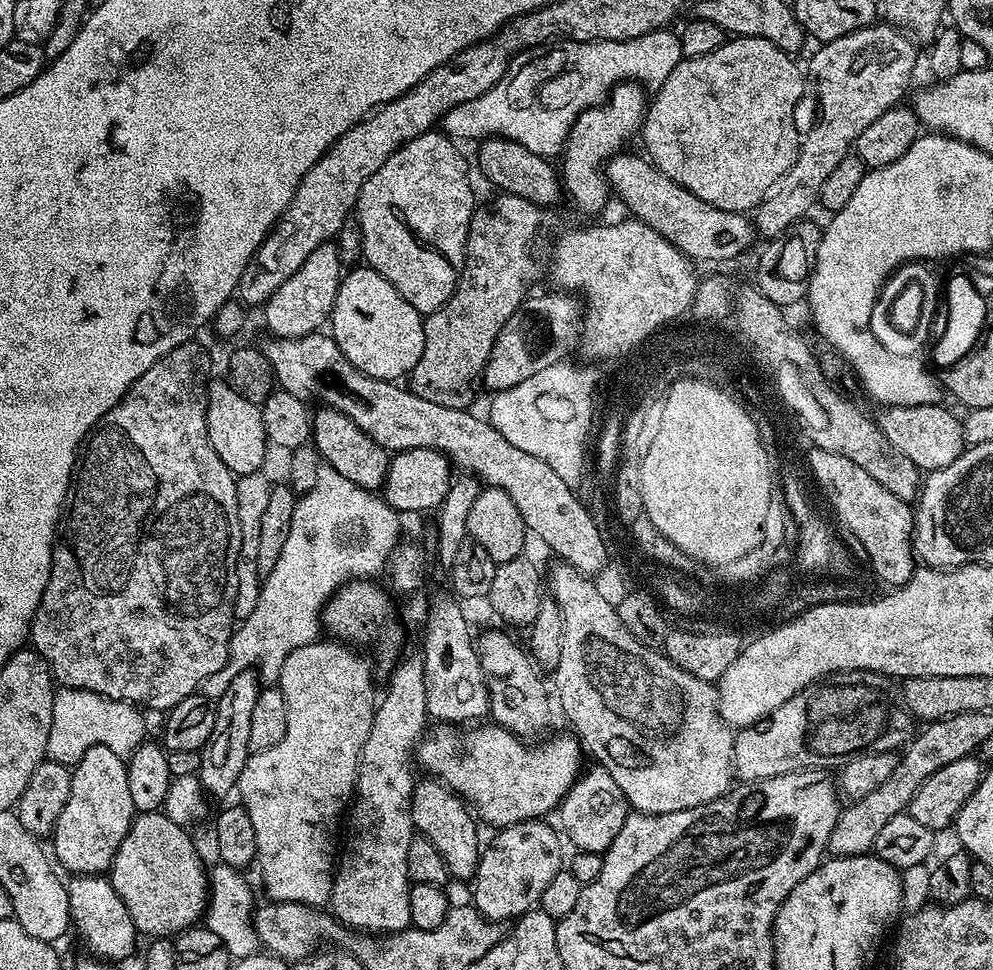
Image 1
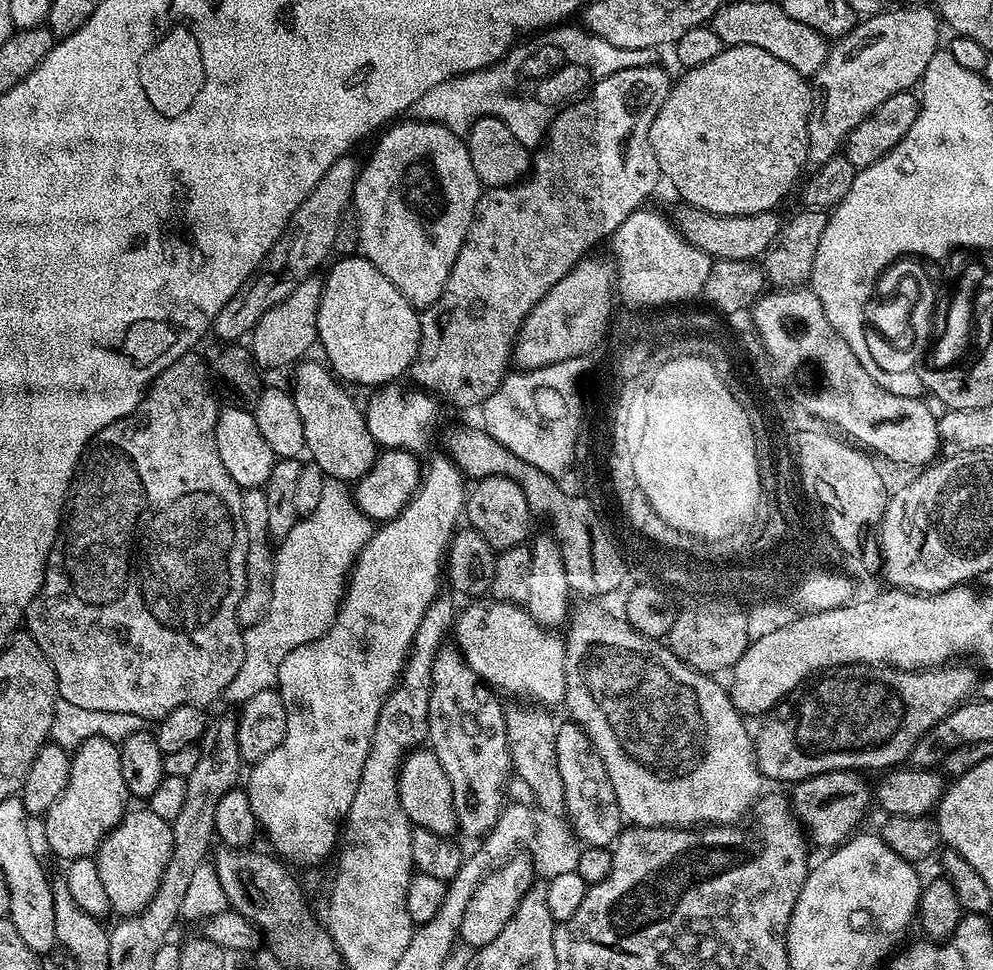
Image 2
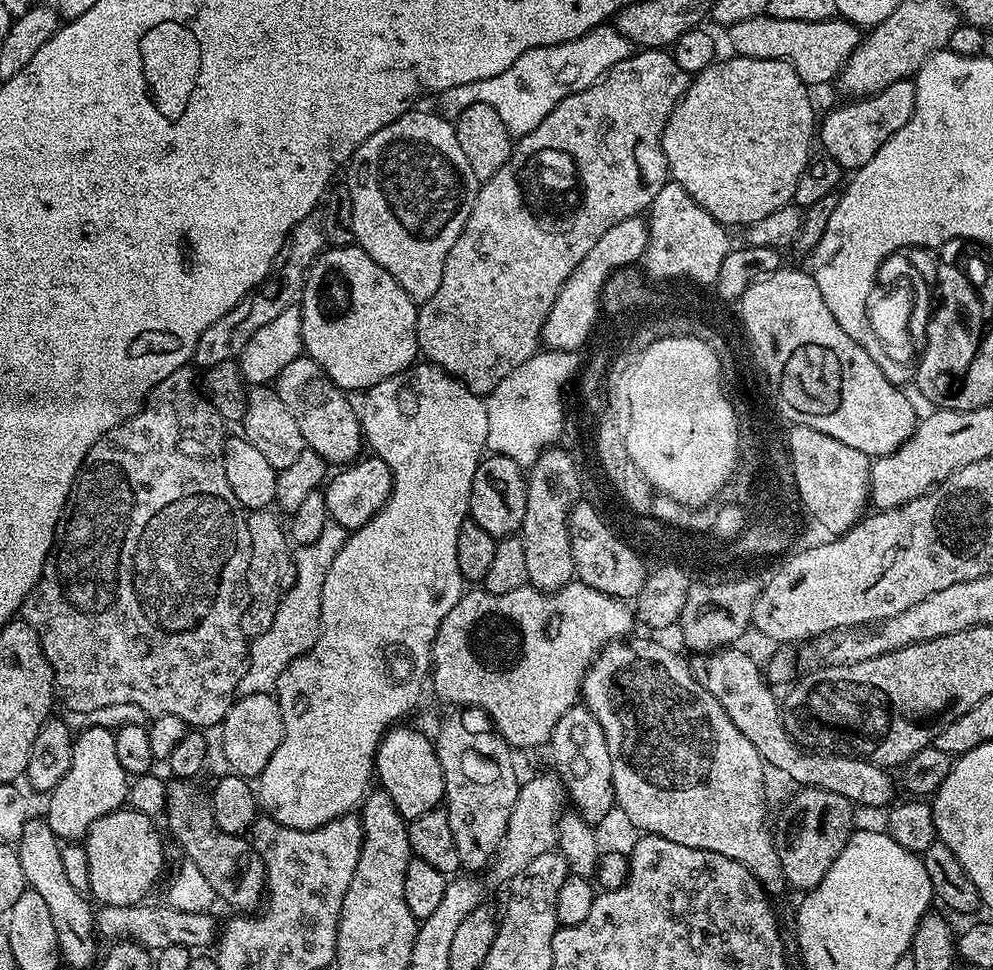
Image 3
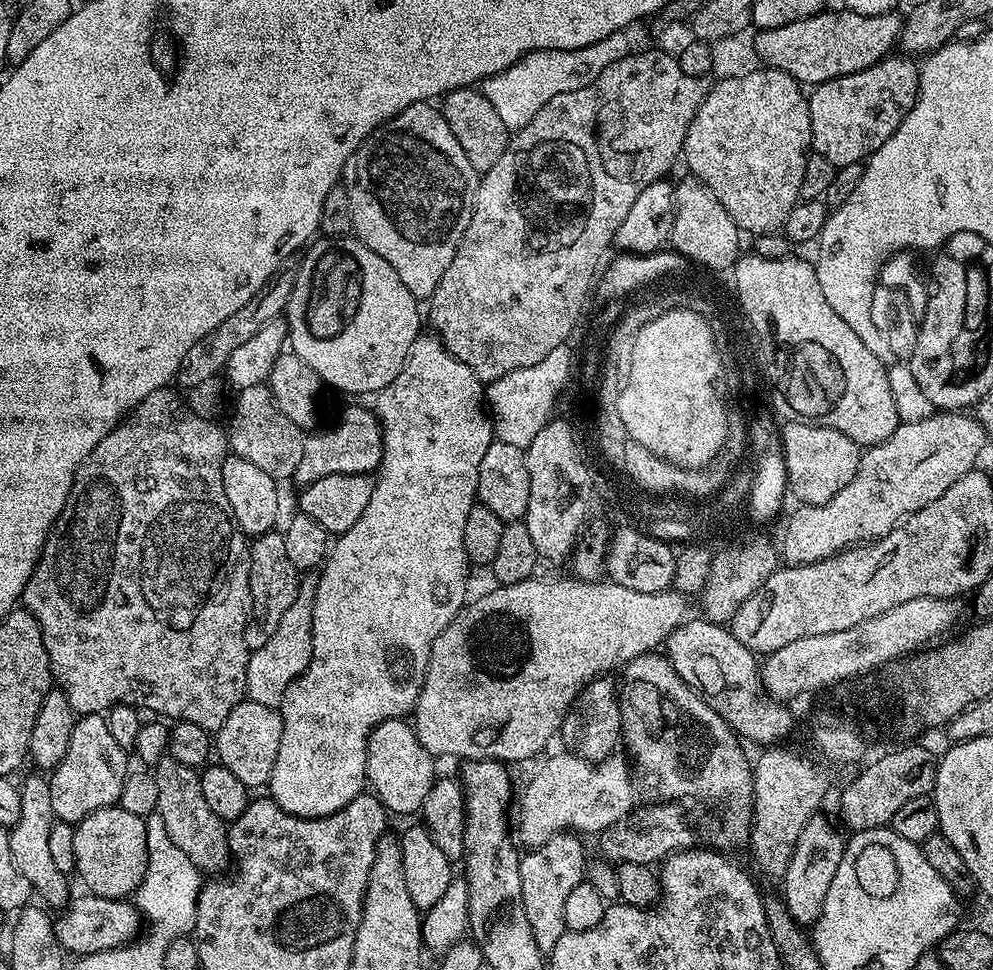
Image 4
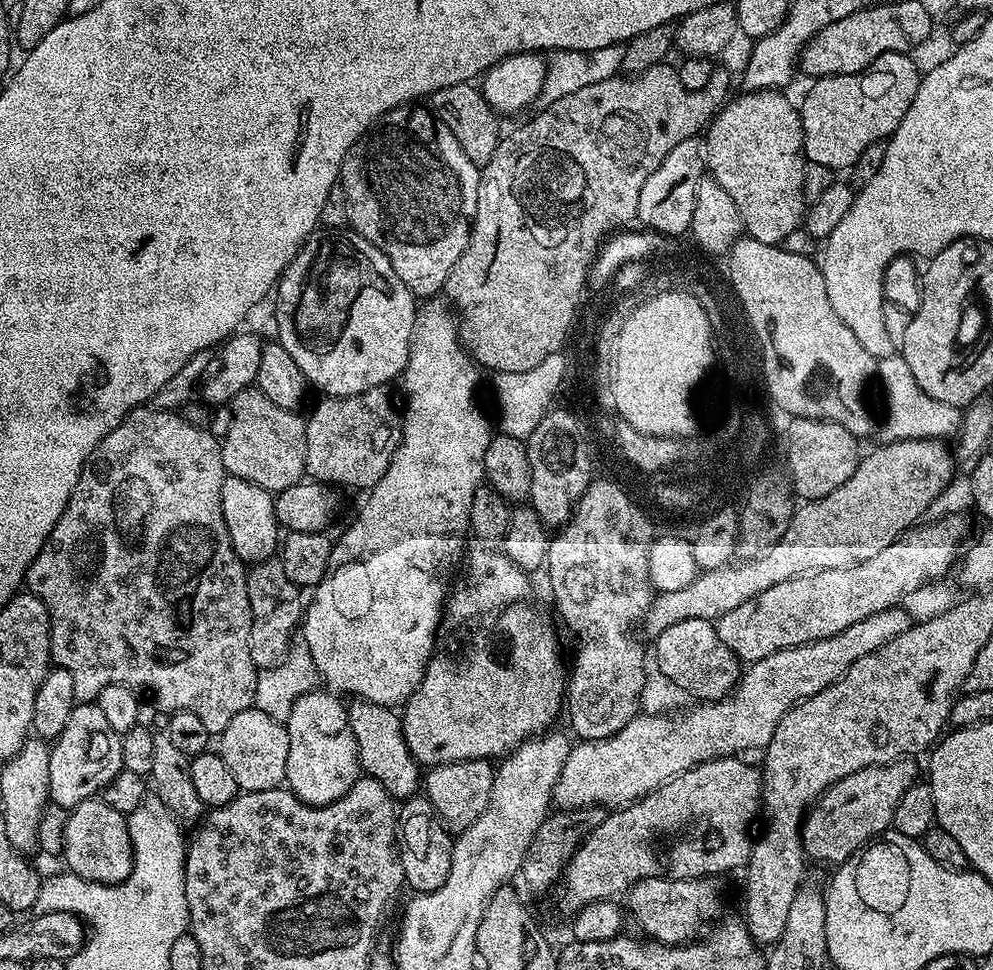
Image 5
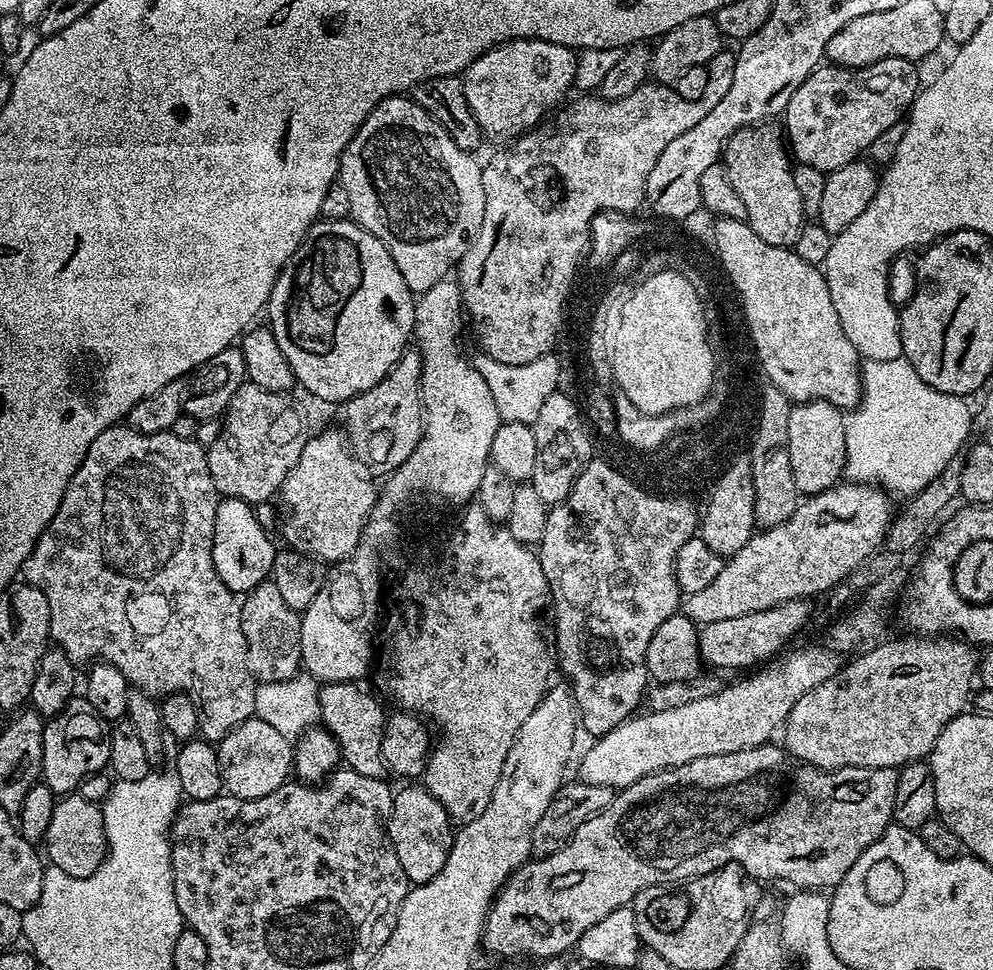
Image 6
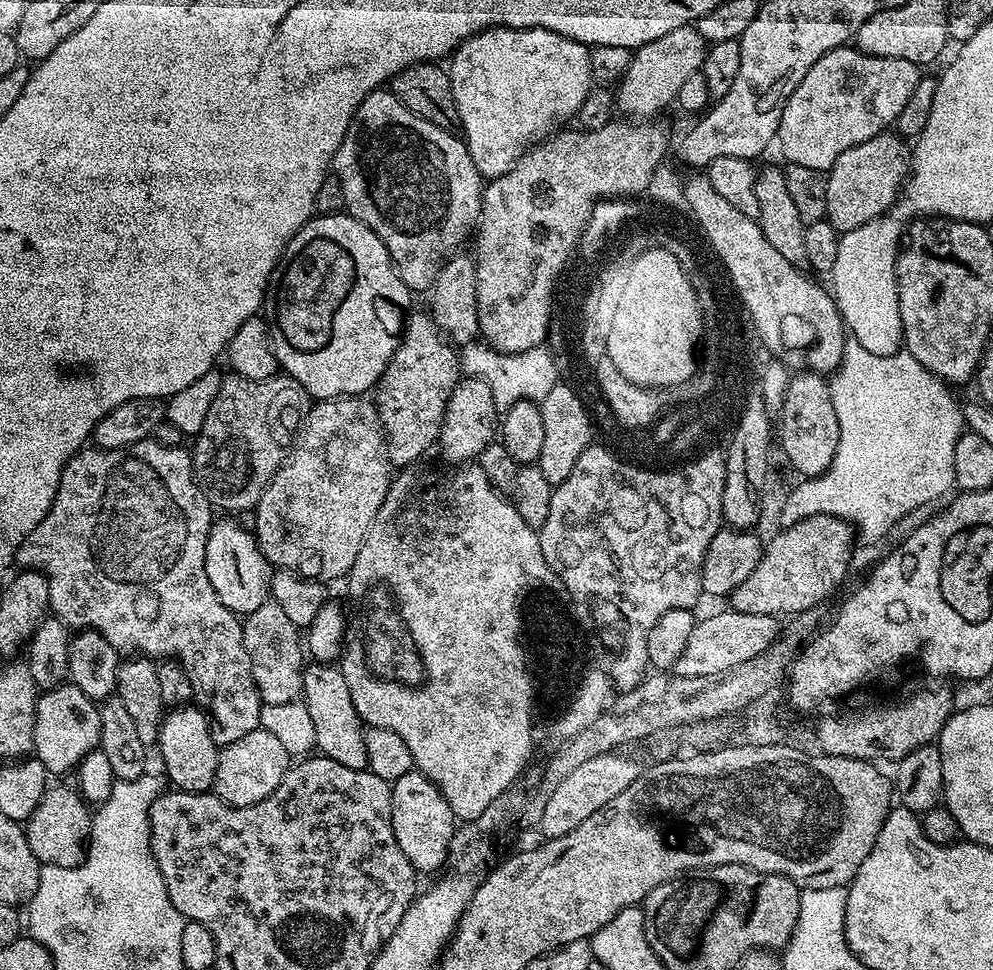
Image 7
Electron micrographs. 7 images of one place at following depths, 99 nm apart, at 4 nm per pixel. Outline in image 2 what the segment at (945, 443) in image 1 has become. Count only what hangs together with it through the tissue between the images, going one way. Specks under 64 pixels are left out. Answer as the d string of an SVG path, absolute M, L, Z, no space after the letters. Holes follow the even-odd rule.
M811 287L765 291L762 301L755 307L764 339L768 342L772 353L775 353L776 360L779 360L780 368L791 376L792 395L800 401L802 410L810 416L816 412L826 426L831 426L837 433L843 434L849 441L859 445L861 449L877 457L885 456L896 464L928 466L937 459L936 451L939 453L942 448L940 425L937 417L930 414L927 403L915 396L890 394L890 390L878 386L878 382L870 378L866 366L858 362L858 354L854 354L854 350L846 346L846 338L842 338L838 330L830 326L830 318L826 318L826 310L822 310L822 302L818 302Z

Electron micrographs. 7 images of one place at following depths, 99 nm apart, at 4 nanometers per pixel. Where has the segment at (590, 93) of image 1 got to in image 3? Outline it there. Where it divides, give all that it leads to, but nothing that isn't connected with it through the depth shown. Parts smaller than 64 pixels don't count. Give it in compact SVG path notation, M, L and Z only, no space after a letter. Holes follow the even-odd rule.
M605 22L577 40L526 50L526 54L522 54L522 58L518 58L510 70L502 70L502 74L494 78L466 82L466 86L454 86L439 93L439 115L455 118L462 114L462 110L466 110L466 106L485 104L498 110L498 118L502 118L513 137L525 136L538 126L538 122L542 122L542 118L546 118L546 114L550 114L550 110L554 110L554 106L558 106L558 102L562 102L562 98L581 92L589 84L601 79L602 73L611 68L614 61L625 60L630 55L629 49L623 48L623 43L608 48L608 40L620 39L620 31Z

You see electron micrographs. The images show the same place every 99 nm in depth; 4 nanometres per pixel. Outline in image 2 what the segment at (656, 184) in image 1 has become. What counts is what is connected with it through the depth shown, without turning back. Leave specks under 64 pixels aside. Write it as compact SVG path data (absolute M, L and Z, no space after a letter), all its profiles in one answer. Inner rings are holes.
M681 207L681 212L674 216L681 234L694 246L698 246L707 256L713 260L755 260L759 261L767 252L768 247L778 238L782 216L779 211L763 212L762 214L742 214L741 216L723 216L722 214L710 214L701 208Z

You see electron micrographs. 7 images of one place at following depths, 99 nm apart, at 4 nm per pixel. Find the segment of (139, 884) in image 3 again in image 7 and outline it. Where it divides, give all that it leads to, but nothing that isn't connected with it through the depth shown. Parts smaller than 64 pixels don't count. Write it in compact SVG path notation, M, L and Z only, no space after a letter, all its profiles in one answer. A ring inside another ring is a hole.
M53 783L42 794L42 802L26 822L30 850L41 865L53 864L63 868L77 868L86 855L88 833L92 830L92 812L75 787Z

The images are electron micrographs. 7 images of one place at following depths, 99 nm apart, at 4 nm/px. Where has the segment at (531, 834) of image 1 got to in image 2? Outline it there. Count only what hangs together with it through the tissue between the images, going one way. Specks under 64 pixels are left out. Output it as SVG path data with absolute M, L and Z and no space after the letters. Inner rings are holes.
M513 854L485 876L484 881L477 886L470 902L466 905L466 914L462 914L462 926L458 936L461 941L469 944L472 950L486 946L502 934L502 926L510 922L514 910L518 910L518 902L532 887L534 887L533 857L526 854Z

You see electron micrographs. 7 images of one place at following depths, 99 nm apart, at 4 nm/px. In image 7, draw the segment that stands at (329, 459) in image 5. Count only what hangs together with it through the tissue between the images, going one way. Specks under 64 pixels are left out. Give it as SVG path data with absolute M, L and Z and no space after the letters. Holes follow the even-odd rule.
M413 311L405 319L400 344L396 348L396 353L390 358L386 370L381 374L380 383L374 392L374 403L380 414L380 423L386 433L388 462L392 466L415 465L419 461L416 460L419 456L426 455L431 448L434 448L440 439L440 427L444 421L446 402L462 376L457 349L449 343L427 311L415 312Z

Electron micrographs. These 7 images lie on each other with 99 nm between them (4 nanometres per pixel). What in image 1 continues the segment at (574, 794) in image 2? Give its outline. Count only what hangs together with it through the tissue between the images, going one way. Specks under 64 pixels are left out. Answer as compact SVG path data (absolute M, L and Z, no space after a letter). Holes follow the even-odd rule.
M592 766L596 768L592 768L589 770L584 770L581 771L580 777L576 779L575 783L572 784L571 790L568 791L567 794L564 795L564 800L562 803L560 803L560 807L558 809L558 817L560 816L560 824L559 827L562 829L564 827L564 832L563 835L566 837L568 835L568 840L570 843L573 845L571 846L573 849L579 850L581 852L599 852L601 854L605 853L608 851L608 847L614 842L614 838L618 838L618 830L622 830L622 822L626 822L626 818L628 817L628 813L630 811L629 806L628 806L628 799L624 797L622 794L622 790L618 790L618 782L614 782L614 778L610 778L610 774L608 771L603 768L603 766Z

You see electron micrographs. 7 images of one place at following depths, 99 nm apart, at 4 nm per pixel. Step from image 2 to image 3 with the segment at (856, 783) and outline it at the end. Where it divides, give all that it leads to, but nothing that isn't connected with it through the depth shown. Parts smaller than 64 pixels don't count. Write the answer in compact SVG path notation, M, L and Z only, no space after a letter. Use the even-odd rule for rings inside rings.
M801 787L797 792L800 793L781 810L780 821L777 824L775 821L774 843L780 865L784 871L785 881L791 887L793 884L796 888L811 890L818 886L818 882L822 882L822 878L826 878L826 870L830 870L830 866L834 866L834 858L838 858L838 854L842 854L846 842L852 836L854 831L854 825L852 825L854 805L852 801L842 798L842 794L830 794L830 790Z

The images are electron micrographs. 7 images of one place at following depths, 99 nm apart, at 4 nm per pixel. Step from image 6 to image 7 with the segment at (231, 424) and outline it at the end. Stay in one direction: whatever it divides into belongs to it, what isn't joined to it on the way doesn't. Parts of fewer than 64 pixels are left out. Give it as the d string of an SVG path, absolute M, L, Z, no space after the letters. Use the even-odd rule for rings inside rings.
M228 374L221 379L218 398L214 398L206 414L206 422L202 422L202 430L194 438L193 444L196 445L191 445L190 448L196 484L204 491L204 496L213 509L225 508L228 511L225 513L228 514L236 514L232 512L240 512L243 508L255 509L273 474L284 463L297 439L306 415L304 400L306 401L304 387L287 374L277 374L265 380Z

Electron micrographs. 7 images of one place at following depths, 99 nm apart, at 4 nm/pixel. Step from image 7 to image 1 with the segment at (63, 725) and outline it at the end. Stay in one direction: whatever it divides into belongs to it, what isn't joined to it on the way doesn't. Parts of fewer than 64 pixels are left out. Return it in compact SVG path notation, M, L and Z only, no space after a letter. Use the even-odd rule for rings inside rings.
M90 746L72 768L70 798L66 798L66 806L62 806L62 814L56 820L50 840L56 847L55 863L61 869L64 867L68 874L94 876L107 873L136 815L134 801L130 799L125 757L114 754L114 750L106 746Z

